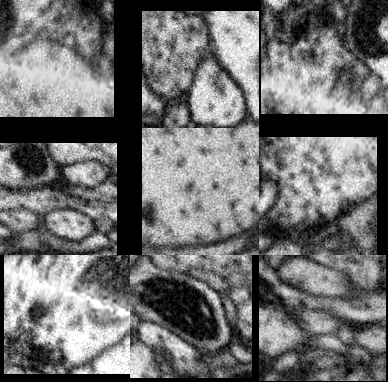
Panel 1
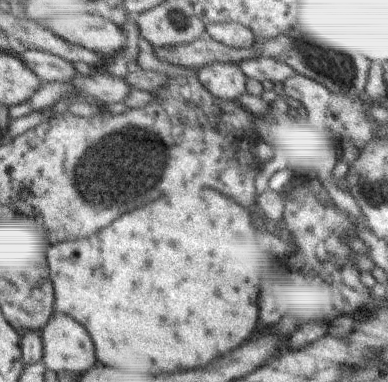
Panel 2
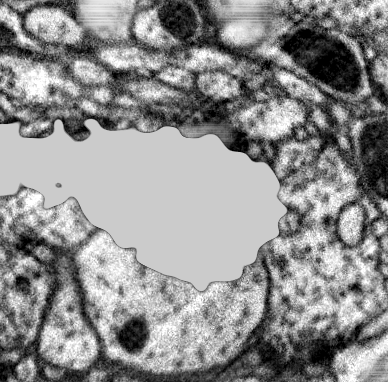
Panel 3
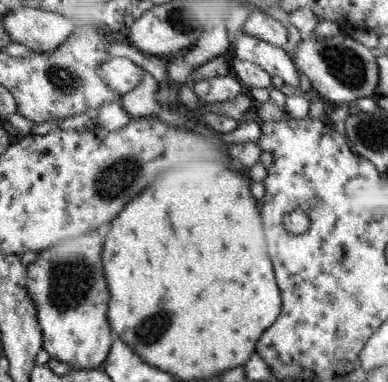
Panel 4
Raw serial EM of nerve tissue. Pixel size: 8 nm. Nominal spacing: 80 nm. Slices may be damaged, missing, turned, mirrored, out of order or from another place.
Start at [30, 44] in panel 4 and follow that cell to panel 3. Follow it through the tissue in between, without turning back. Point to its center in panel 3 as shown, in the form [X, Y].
[46, 23]

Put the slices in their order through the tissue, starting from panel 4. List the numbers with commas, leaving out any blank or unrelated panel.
4, 3, 1, 2

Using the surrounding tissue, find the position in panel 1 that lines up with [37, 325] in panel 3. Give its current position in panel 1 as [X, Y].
[185, 82]

